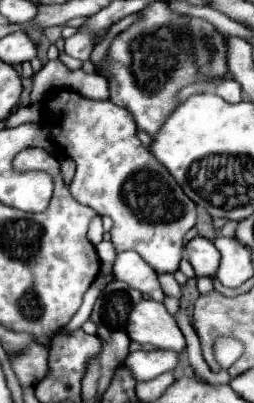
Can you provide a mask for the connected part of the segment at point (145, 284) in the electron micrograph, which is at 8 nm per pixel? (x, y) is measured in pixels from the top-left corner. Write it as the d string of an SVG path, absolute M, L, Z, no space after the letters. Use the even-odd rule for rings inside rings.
M118 252L112 272L116 280L128 282L132 288L138 288L142 294L148 294L156 302L164 302L164 292L160 288L156 272L136 252Z

